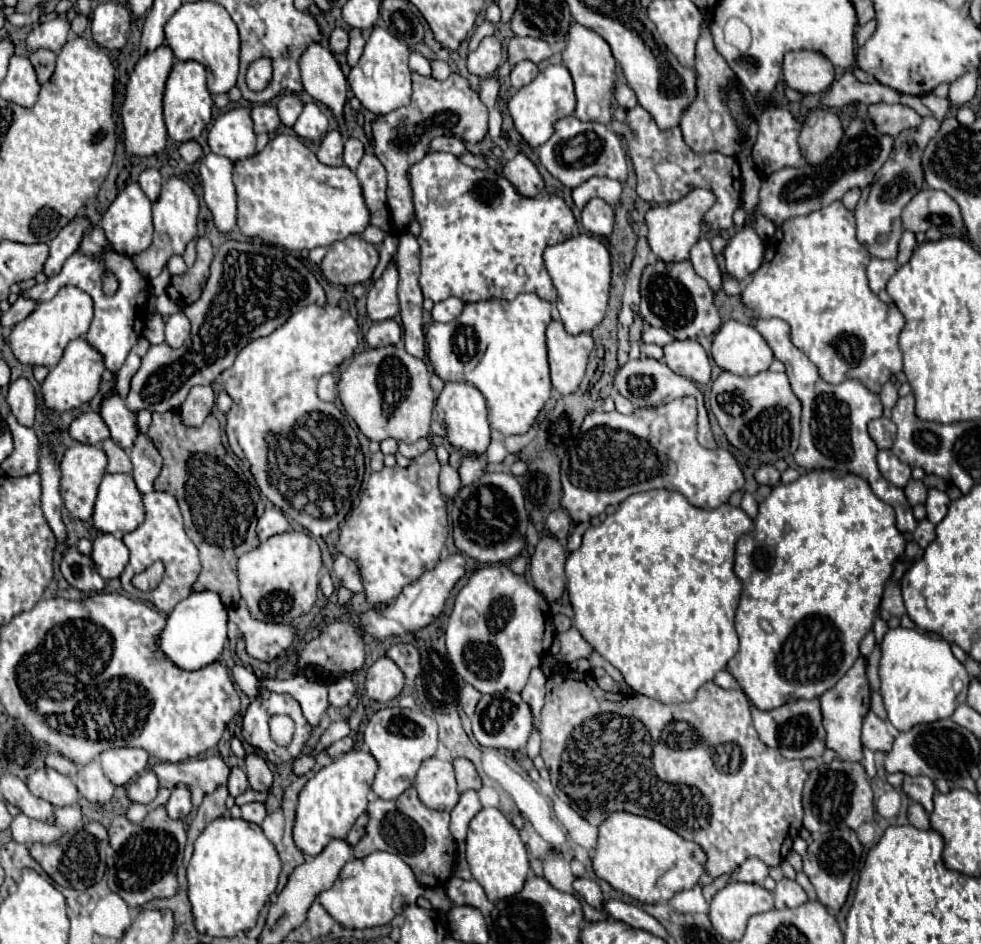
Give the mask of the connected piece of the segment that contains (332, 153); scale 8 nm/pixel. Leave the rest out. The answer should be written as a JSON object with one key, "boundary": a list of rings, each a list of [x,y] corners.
{"boundary":[[[337,129],[325,135],[317,151],[317,157],[325,165],[343,165],[343,137]]]}

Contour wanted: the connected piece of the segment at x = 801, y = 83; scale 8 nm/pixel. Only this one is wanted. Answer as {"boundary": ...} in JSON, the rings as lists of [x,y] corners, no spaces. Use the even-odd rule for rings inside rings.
{"boundary":[[[791,51],[783,59],[785,83],[801,93],[823,93],[835,77],[833,65],[813,51]]]}

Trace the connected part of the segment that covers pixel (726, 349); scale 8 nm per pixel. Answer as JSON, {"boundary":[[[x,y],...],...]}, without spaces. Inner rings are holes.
{"boundary":[[[733,319],[717,329],[711,355],[723,371],[741,377],[753,377],[773,363],[773,351],[759,331]]]}

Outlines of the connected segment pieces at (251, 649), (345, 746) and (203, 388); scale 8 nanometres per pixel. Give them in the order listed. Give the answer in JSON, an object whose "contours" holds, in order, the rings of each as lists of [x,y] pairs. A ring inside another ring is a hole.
{"contours":[[[[245,605],[229,609],[229,621],[233,621],[239,627],[245,639],[247,653],[259,661],[275,661],[293,645],[297,637],[297,627],[293,623],[291,625],[259,623],[257,619],[251,619]]],[[[347,737],[347,739],[335,741],[335,743],[327,749],[327,753],[335,759],[335,757],[339,757],[341,753],[347,753],[347,751],[351,751],[351,749],[353,749],[353,741],[351,741],[351,737]]],[[[197,385],[189,391],[187,401],[179,407],[181,423],[187,427],[201,427],[215,403],[215,393],[211,385]]]]}

